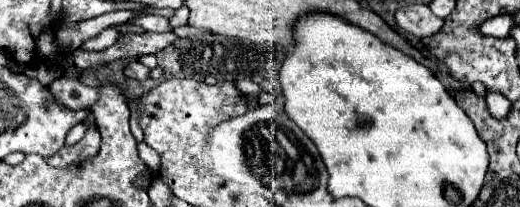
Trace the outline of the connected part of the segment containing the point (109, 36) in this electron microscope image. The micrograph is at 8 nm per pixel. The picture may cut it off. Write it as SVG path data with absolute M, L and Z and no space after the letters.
M107 27L107 29L103 29L97 37L85 41L83 47L85 47L85 49L91 49L91 51L101 51L101 49L105 49L105 47L111 47L111 45L117 41L117 37L119 37L119 31L117 31L115 27Z

